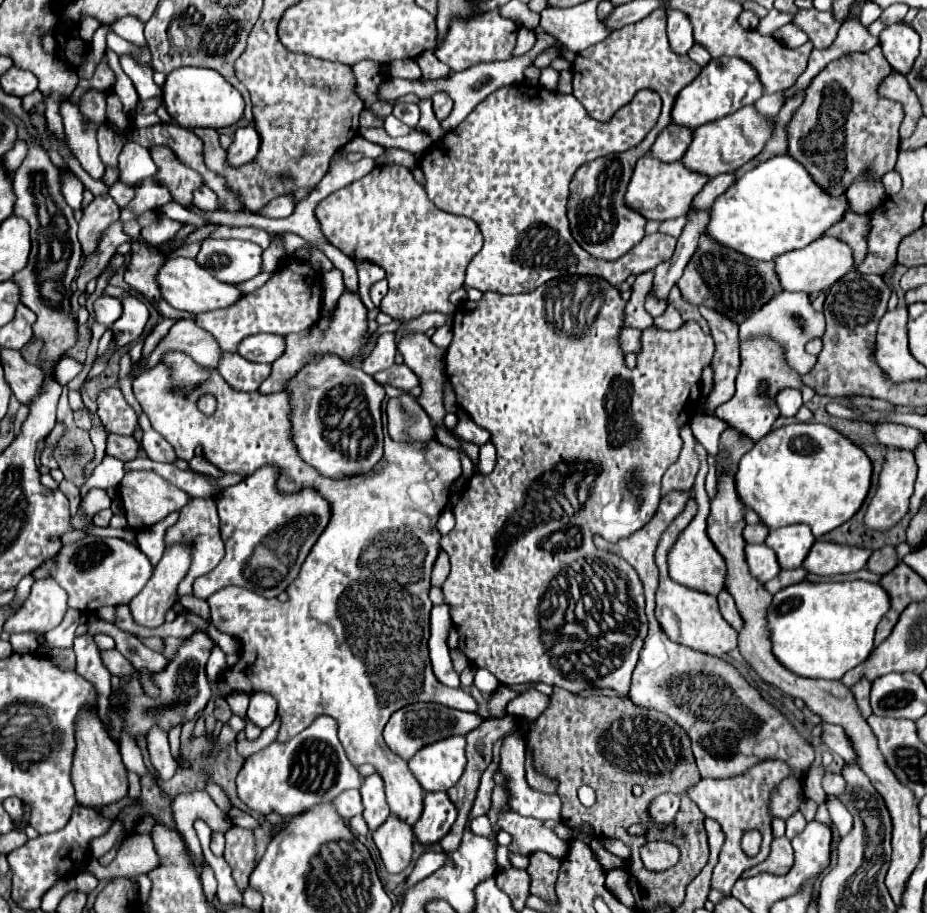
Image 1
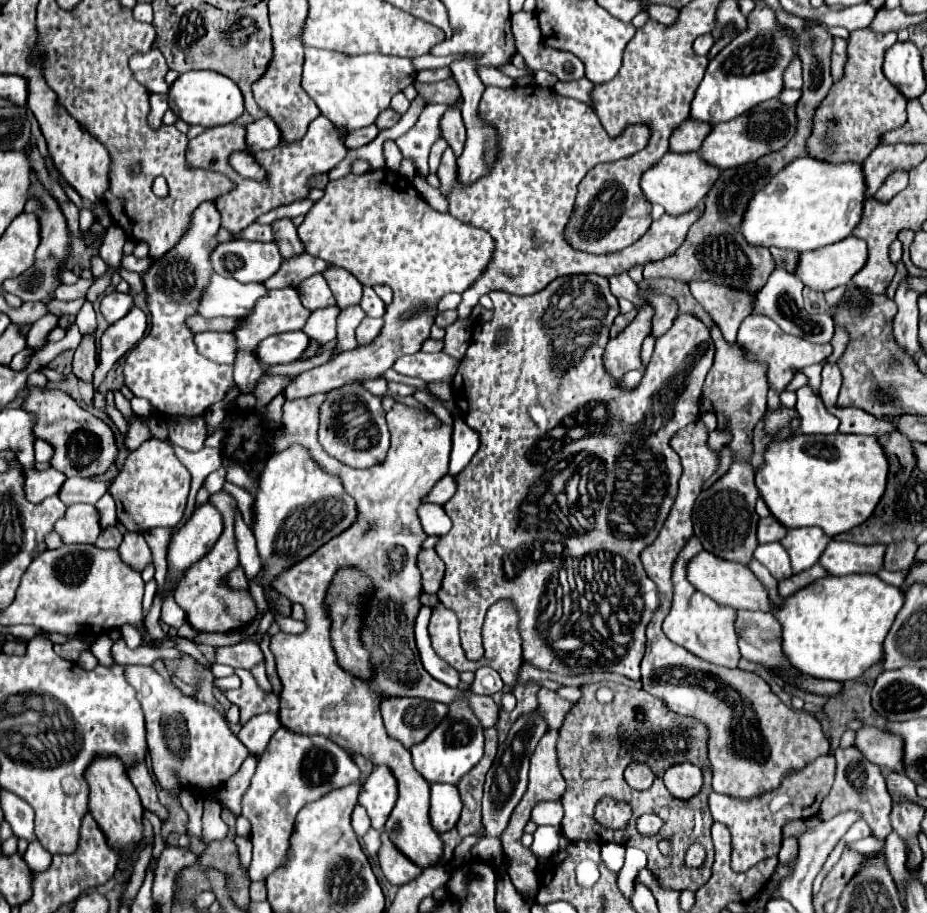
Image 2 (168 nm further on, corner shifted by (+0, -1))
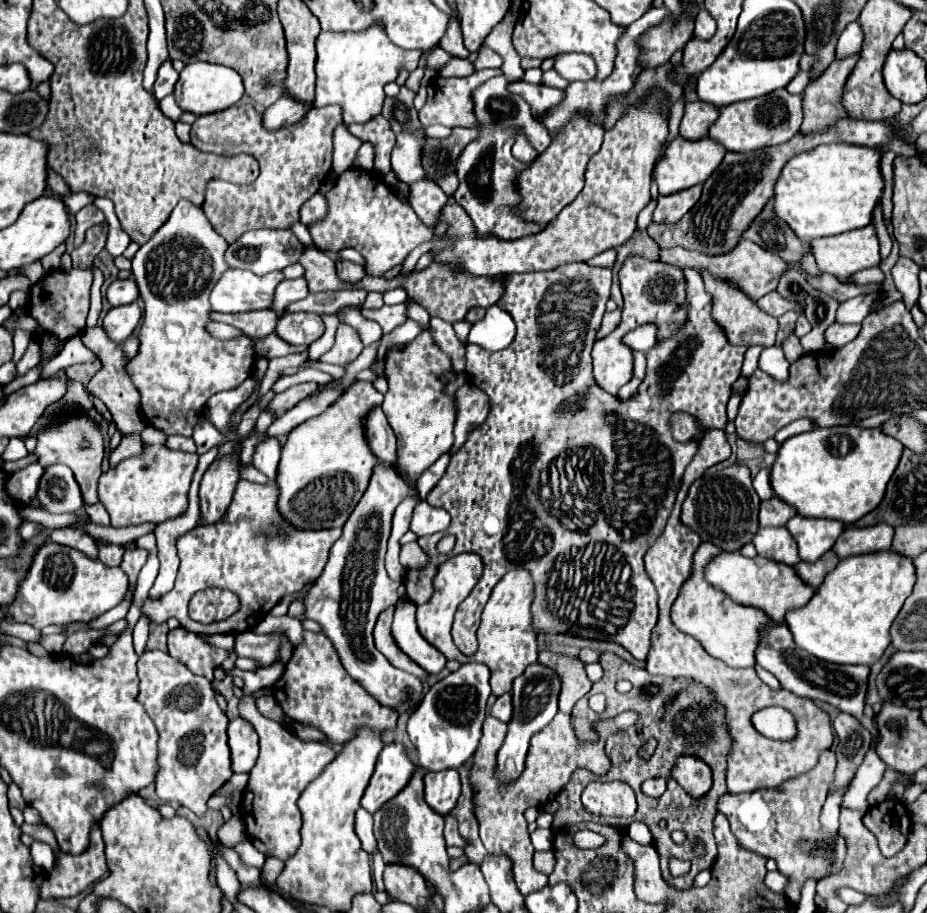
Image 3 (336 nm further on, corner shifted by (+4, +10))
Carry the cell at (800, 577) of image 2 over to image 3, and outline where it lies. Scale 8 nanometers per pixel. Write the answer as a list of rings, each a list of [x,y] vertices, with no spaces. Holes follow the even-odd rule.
[[[826,552],[826,554],[820,556],[820,560],[816,560],[816,562],[798,562],[798,564],[794,566],[794,570],[796,570],[796,574],[800,576],[802,582],[806,582],[808,586],[816,588],[816,586],[822,584],[824,576],[826,576],[830,570],[834,570],[836,564],[838,564],[838,556],[834,558],[834,552]]]

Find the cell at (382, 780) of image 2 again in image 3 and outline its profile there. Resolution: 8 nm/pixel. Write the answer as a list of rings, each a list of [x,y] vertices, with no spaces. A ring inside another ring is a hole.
[[[388,744],[382,748],[370,784],[362,796],[362,808],[370,814],[378,812],[390,798],[394,798],[410,780],[416,766],[410,762],[402,744]]]

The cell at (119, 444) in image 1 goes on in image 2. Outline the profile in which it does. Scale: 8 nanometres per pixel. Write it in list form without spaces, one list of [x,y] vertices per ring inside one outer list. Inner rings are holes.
[[[32,387],[30,397],[26,399],[22,407],[26,411],[32,411],[38,417],[34,435],[38,439],[48,441],[54,447],[50,465],[62,471],[66,477],[90,479],[90,477],[106,473],[106,469],[114,463],[118,455],[118,447],[116,447],[112,429],[104,421],[94,417],[88,409],[82,409],[70,395],[58,389]]]

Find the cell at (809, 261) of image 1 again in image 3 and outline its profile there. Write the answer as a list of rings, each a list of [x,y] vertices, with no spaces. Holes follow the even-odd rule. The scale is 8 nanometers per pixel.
[[[872,224],[838,236],[816,238],[810,242],[810,252],[820,272],[828,272],[840,280],[880,262],[878,238]]]

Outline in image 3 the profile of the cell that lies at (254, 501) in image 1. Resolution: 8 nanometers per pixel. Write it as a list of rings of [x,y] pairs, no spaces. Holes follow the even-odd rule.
[[[356,380],[348,386],[348,392],[324,412],[324,416],[306,420],[288,434],[276,474],[276,506],[288,524],[300,530],[324,530],[346,524],[378,462],[364,440],[362,422],[374,406],[382,404],[382,398],[384,396],[372,386],[372,382]]]

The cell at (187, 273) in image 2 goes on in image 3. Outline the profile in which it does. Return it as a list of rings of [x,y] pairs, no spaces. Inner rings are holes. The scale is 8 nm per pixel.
[[[180,200],[166,224],[146,244],[142,244],[132,258],[132,274],[138,284],[140,298],[144,300],[144,322],[138,332],[140,348],[132,358],[132,364],[128,364],[128,372],[132,372],[132,384],[136,384],[136,390],[140,392],[140,404],[146,422],[154,428],[160,428],[162,432],[168,432],[168,436],[192,436],[192,428],[198,422],[206,400],[216,392],[240,386],[252,374],[256,356],[246,336],[230,342],[220,342],[212,338],[204,328],[210,320],[208,314],[212,312],[208,294],[222,272],[228,270],[228,264],[224,262],[226,248],[226,240],[212,228],[202,208],[188,204],[188,200]]]

